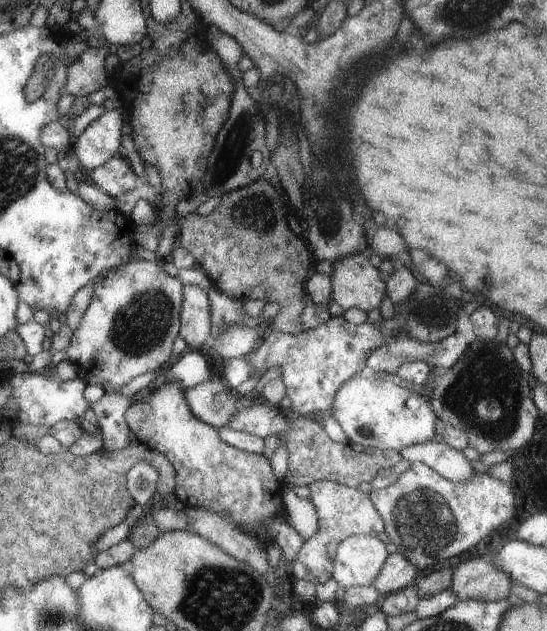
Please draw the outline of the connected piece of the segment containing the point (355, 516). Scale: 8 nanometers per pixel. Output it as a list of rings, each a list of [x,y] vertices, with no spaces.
[[[316,480],[307,485],[308,499],[312,502],[317,517],[314,535],[303,541],[291,561],[292,573],[296,580],[311,581],[314,585],[324,583],[331,577],[332,559],[337,545],[354,534],[377,536],[383,531],[383,521],[370,501],[369,494],[358,488],[328,480]]]

